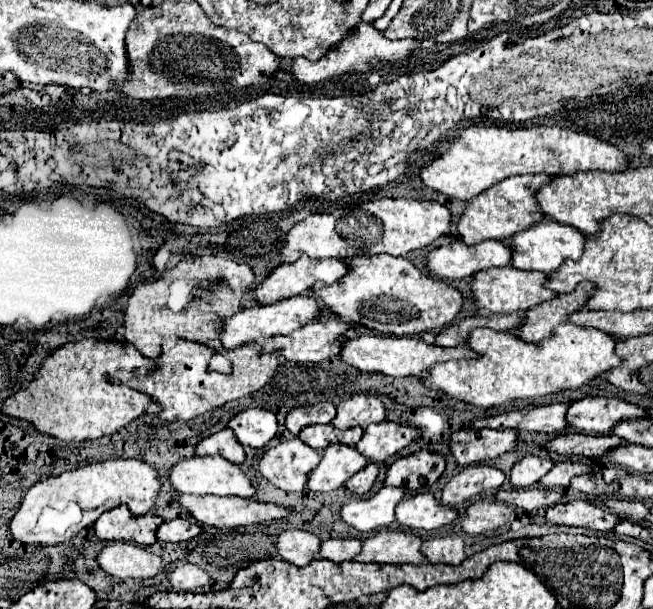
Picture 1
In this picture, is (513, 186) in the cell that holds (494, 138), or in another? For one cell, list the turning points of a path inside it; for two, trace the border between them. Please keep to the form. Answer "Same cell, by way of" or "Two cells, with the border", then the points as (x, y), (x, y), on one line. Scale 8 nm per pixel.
Two cells, with the border (467, 202), (472, 197), (476, 197), (476, 195), (492, 188), (492, 185), (508, 177), (525, 174), (546, 174), (551, 176)

